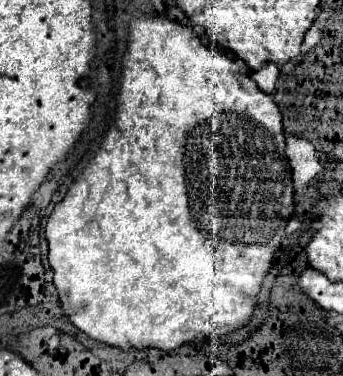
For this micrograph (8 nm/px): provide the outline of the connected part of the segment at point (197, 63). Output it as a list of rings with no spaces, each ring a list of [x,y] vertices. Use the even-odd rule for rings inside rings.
[[[136,17],[130,23],[130,43],[124,57],[124,73],[118,93],[116,121],[106,133],[100,151],[82,171],[78,181],[68,189],[68,195],[56,205],[46,225],[48,261],[54,269],[54,285],[60,293],[60,303],[76,329],[90,339],[108,343],[122,351],[130,349],[160,349],[172,351],[180,345],[192,343],[200,333],[210,337],[224,337],[250,323],[264,275],[270,271],[276,253],[286,237],[286,223],[292,217],[294,187],[292,169],[284,153],[286,141],[282,131],[282,115],[270,95],[262,93],[258,85],[244,73],[236,71],[234,61],[226,51],[210,49],[192,33],[190,27],[168,21],[166,17]]]

